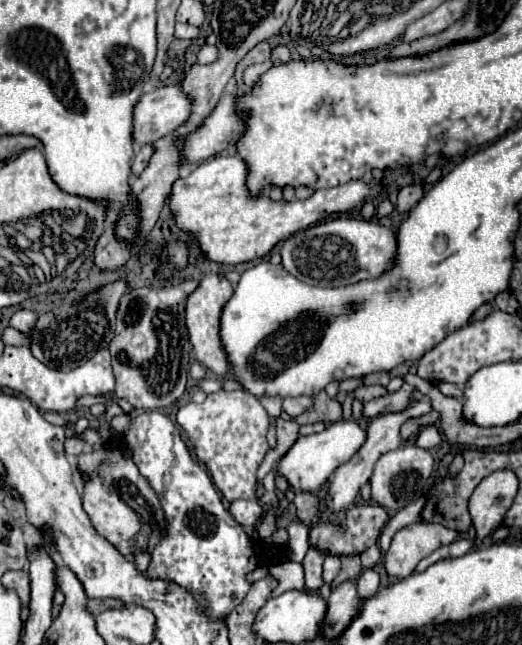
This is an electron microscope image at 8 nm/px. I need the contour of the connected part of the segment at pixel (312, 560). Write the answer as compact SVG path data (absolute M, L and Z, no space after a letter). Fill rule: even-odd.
M310 547L304 561L302 561L308 591L318 591L320 589L320 585L322 585L322 563L324 563L324 555Z

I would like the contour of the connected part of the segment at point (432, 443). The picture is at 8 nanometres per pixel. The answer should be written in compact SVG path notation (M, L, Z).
M435 425L426 426L420 431L416 444L423 449L431 449L439 445L442 435Z

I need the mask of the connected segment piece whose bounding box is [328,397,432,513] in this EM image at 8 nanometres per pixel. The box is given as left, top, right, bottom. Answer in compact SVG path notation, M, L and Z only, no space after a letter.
M422 397L420 401L416 399L410 399L408 407L404 411L398 411L398 413L384 413L384 415L378 415L370 421L368 425L368 437L366 437L366 443L356 451L356 455L346 461L344 465L340 465L334 475L332 475L332 483L330 483L330 489L328 489L328 505L334 513L338 511L344 511L350 503L356 501L358 497L358 491L360 487L370 479L372 475L372 469L374 469L374 463L388 451L392 449L398 449L400 443L402 443L402 437L400 437L400 427L404 421L408 421L410 417L420 417L424 413L428 413L432 407L430 407L430 399L428 397Z

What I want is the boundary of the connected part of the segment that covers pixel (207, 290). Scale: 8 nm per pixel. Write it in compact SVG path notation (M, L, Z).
M208 273L202 277L200 287L186 301L186 327L190 333L190 341L194 345L194 355L204 367L208 367L210 371L214 371L216 375L222 375L222 377L232 373L232 365L230 365L224 345L220 341L220 315L222 315L222 307L226 305L226 301L232 295L234 295L234 287L226 277Z

